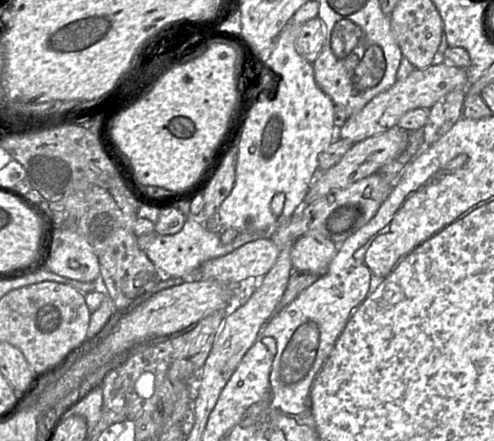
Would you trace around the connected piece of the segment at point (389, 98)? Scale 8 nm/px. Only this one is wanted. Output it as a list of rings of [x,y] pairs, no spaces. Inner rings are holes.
[[[453,63],[431,64],[424,69],[416,68],[407,78],[397,80],[392,87],[375,96],[359,112],[350,116],[337,131],[337,137],[358,143],[393,128],[406,112],[416,108],[430,109],[449,92],[466,90],[467,87],[466,70]]]

